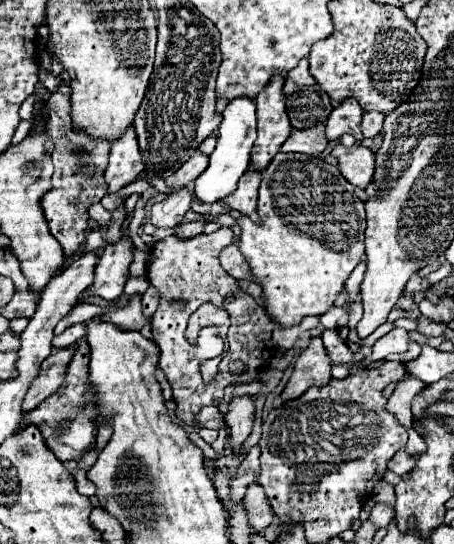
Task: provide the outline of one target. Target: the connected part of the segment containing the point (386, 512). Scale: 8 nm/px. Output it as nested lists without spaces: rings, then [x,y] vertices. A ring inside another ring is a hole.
[[[376,504],[374,510],[370,512],[370,522],[376,528],[386,528],[392,518],[394,518],[394,508],[386,506],[386,504]]]

